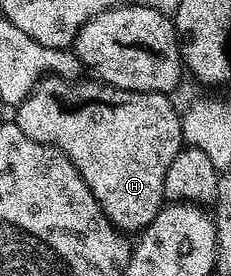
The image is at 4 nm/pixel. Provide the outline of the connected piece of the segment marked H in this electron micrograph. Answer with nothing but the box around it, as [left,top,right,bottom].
[16,78,184,233]

